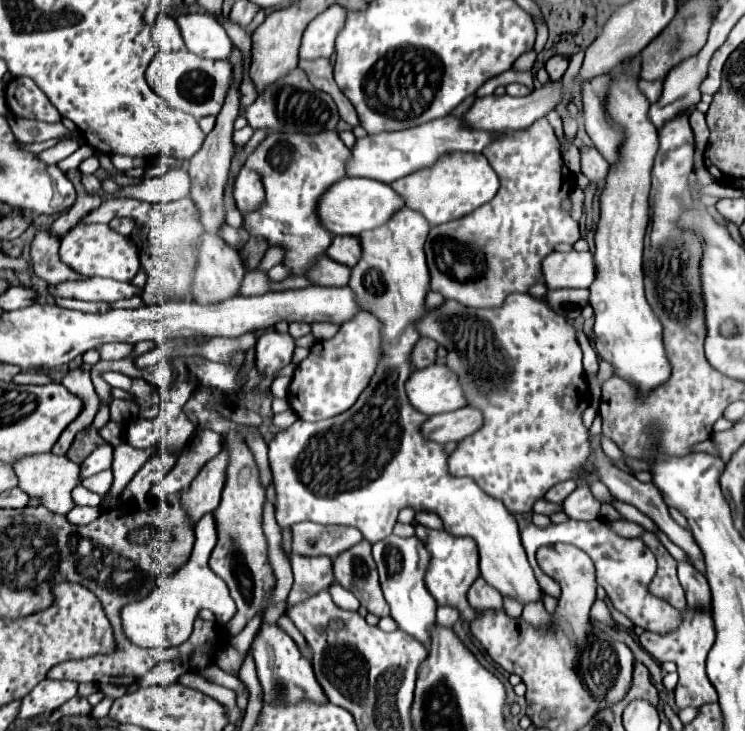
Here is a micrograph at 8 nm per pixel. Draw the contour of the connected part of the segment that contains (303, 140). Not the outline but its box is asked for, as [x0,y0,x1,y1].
[243,132,351,276]

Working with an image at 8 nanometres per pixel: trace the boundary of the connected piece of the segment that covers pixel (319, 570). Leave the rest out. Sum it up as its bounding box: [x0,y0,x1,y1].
[287,554,333,606]

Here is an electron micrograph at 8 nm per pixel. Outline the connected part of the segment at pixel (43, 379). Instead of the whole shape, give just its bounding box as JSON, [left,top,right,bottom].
[13,372,51,384]

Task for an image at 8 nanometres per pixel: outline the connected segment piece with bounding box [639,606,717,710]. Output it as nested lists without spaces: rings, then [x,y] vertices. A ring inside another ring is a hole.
[[[687,606],[687,608],[679,610],[679,614],[681,614],[681,624],[675,630],[671,630],[667,634],[643,632],[639,642],[655,660],[673,660],[677,664],[677,672],[679,672],[679,682],[675,688],[677,708],[679,710],[683,710],[687,706],[699,708],[707,702],[717,702],[717,690],[713,688],[713,684],[709,682],[709,678],[705,674],[705,660],[715,642],[715,626],[713,626],[709,608]]]

